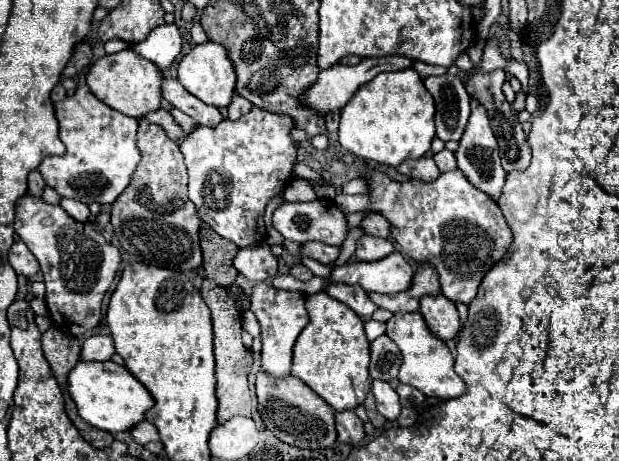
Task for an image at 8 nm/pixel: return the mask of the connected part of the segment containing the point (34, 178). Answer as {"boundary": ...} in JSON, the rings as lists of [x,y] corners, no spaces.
{"boundary":[[[39,170],[29,172],[29,192],[35,194],[35,196],[41,196],[43,194],[43,188],[45,188],[45,180],[39,174]]]}

